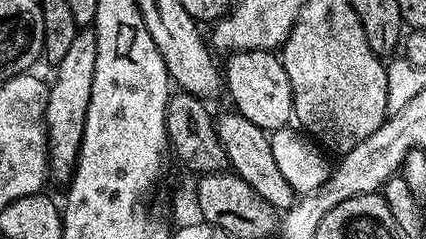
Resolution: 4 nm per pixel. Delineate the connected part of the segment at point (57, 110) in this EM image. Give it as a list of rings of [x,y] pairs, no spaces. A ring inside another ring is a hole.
[[[79,27],[68,54],[56,66],[58,77],[49,85],[46,103],[46,145],[50,151],[51,181],[59,180],[62,186],[69,185],[75,176],[80,142],[86,136],[84,118],[88,114],[88,102],[94,97],[94,71],[96,70],[96,34],[93,27]]]

